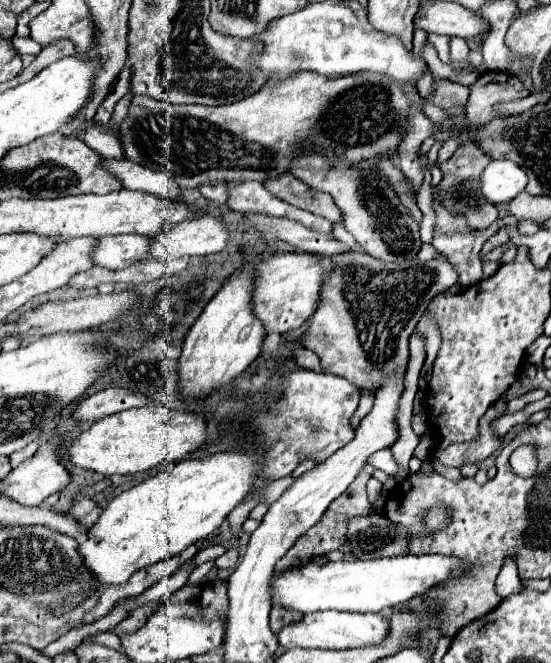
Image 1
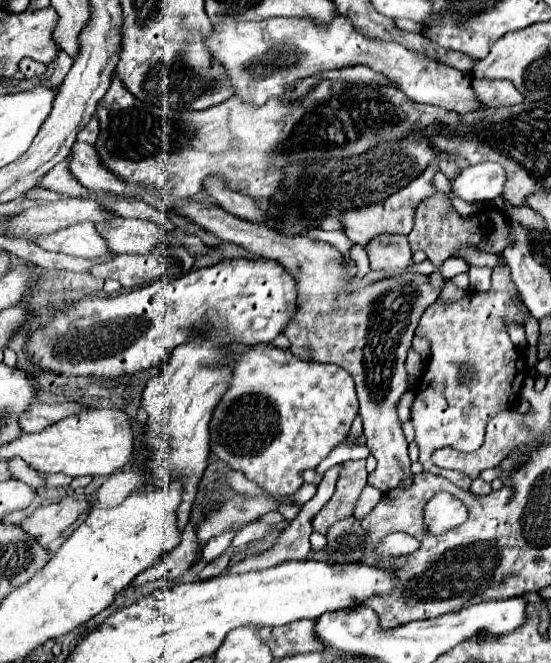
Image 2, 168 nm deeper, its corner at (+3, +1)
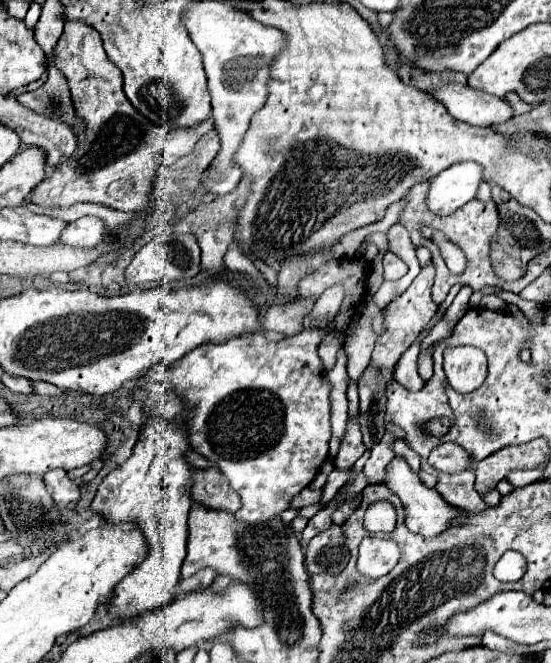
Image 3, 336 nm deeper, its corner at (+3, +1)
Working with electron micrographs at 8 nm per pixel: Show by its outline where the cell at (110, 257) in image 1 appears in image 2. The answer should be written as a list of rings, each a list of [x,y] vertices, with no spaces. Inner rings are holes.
[[[78,223],[74,227],[66,227],[52,235],[40,237],[36,243],[46,251],[66,253],[84,259],[100,259],[100,257],[114,255],[92,223]]]

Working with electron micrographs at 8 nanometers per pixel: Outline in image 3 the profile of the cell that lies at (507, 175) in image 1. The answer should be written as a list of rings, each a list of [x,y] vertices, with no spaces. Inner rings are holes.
[[[468,161],[452,165],[430,181],[426,207],[434,215],[452,215],[476,195],[480,183],[482,167],[478,167],[478,163]]]

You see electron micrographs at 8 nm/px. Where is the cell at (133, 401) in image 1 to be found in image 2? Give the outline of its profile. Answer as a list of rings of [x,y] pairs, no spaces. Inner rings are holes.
[[[62,403],[62,405],[32,405],[20,419],[20,427],[26,433],[44,431],[46,427],[58,423],[58,419],[78,415],[78,411],[86,411],[88,407],[82,407],[82,403]]]

